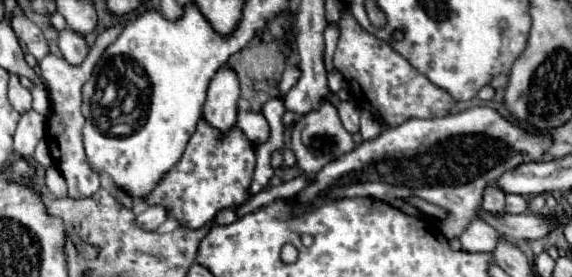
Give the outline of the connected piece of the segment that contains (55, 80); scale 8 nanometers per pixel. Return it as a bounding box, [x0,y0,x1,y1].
[42,23,124,199]

